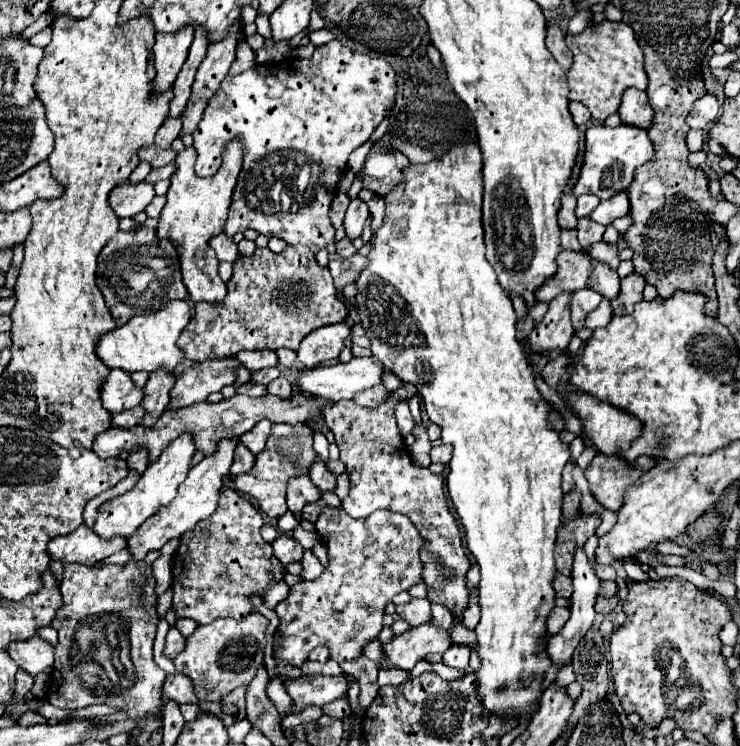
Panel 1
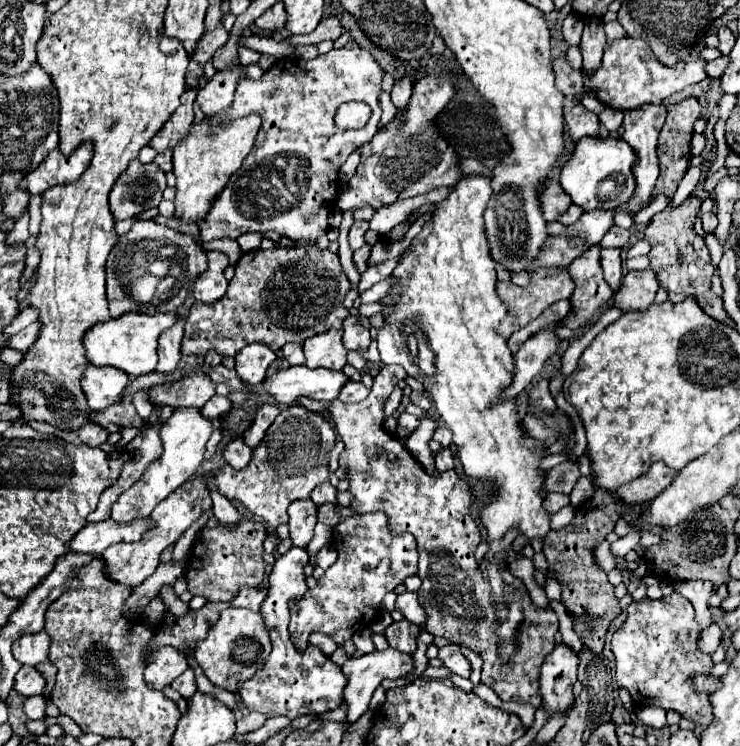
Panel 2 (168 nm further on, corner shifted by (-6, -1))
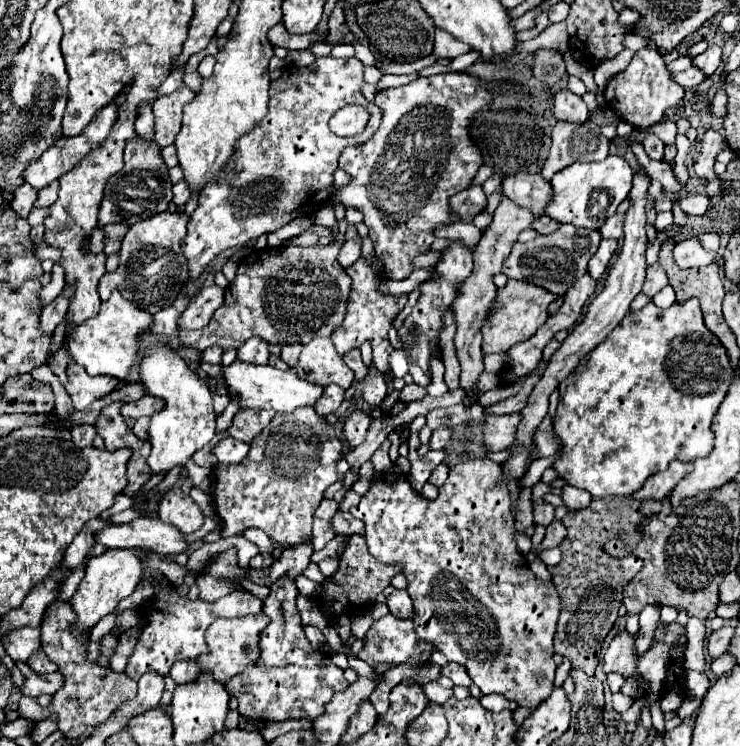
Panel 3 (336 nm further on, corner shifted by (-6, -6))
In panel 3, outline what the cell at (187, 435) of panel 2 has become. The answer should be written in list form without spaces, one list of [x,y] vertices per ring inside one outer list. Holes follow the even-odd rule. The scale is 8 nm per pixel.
[[[155,344],[145,352],[139,366],[139,384],[145,388],[145,394],[165,400],[163,410],[155,412],[149,422],[151,454],[147,464],[151,466],[153,474],[163,470],[169,472],[173,466],[185,466],[185,462],[215,436],[213,396],[209,388],[173,348],[163,344]]]

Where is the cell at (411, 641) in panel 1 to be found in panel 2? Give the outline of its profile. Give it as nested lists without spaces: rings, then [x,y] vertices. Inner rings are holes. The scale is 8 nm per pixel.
[[[387,647],[385,651],[373,651],[373,653],[355,657],[355,659],[347,659],[341,669],[343,669],[343,675],[347,677],[347,687],[345,687],[345,703],[347,703],[347,709],[349,709],[347,721],[353,723],[367,711],[371,695],[381,685],[383,679],[399,679],[413,669],[413,655],[393,651],[393,647]]]

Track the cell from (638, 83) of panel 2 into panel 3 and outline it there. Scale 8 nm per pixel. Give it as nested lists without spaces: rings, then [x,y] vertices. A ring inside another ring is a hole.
[[[651,48],[635,52],[631,64],[615,74],[605,88],[605,104],[621,120],[629,122],[635,128],[649,128],[663,120],[663,116],[672,108],[684,105],[685,90],[673,82],[671,72],[667,70],[661,54]]]

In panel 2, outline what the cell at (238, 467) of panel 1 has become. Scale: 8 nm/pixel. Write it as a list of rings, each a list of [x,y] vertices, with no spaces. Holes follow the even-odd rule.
[[[237,437],[237,439],[233,439],[233,441],[225,447],[223,455],[225,455],[225,461],[227,461],[233,469],[241,471],[243,467],[247,467],[253,451],[243,443],[243,437]]]

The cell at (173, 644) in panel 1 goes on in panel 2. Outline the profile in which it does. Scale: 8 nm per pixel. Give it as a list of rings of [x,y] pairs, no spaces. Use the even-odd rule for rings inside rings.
[[[159,647],[159,651],[155,651],[147,663],[145,679],[153,689],[163,689],[187,667],[189,665],[181,651],[175,651],[175,647]]]

